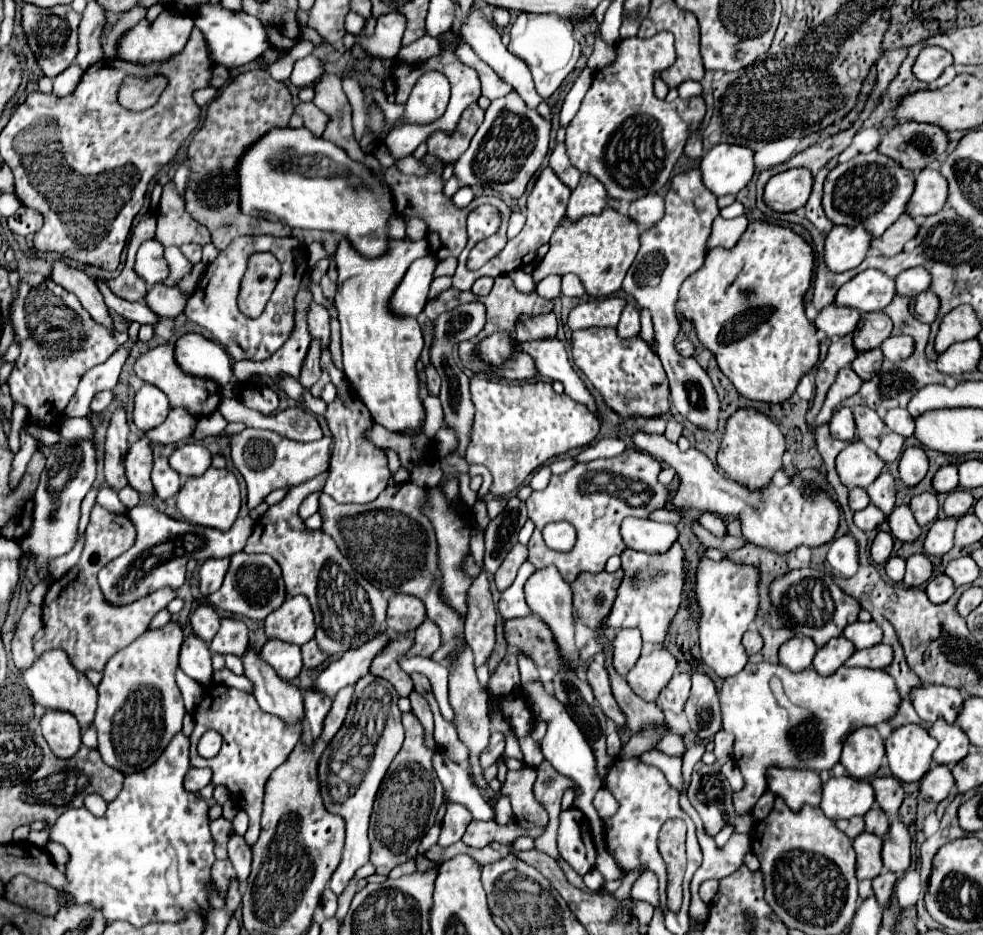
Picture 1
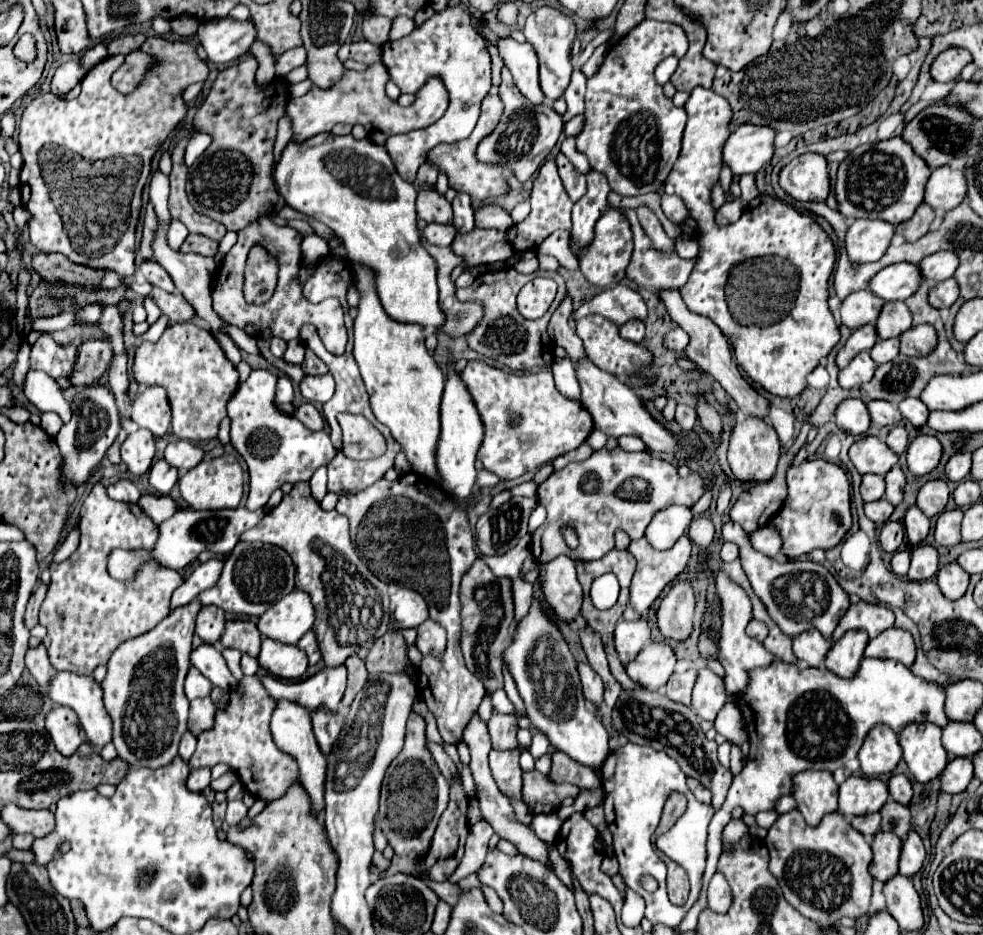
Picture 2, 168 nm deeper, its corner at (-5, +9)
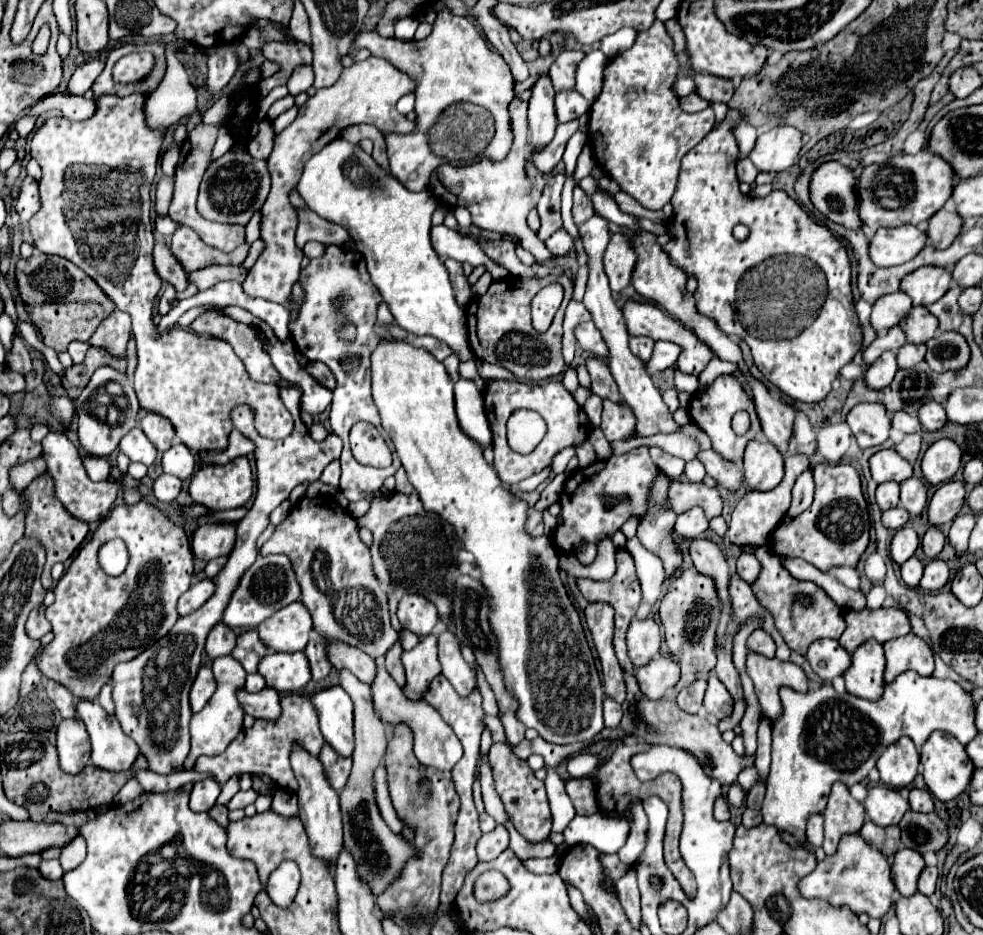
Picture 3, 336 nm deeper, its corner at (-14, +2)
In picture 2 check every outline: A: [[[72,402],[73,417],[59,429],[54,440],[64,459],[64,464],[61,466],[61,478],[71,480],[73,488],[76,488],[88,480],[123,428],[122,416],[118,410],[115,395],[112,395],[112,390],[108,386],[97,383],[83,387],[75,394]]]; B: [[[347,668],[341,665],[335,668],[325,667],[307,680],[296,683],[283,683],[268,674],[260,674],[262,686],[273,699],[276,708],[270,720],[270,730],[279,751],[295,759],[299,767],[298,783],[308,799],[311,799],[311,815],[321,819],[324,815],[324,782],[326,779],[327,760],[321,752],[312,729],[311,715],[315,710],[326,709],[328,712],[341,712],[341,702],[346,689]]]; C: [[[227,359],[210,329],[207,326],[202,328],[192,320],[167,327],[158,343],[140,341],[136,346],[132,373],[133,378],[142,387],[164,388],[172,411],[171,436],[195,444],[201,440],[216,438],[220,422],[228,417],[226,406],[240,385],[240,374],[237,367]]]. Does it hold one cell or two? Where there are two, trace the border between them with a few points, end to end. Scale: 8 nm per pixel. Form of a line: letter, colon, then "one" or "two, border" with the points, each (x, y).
A: one
B: two, border (276, 699), (284, 698), (298, 703), (311, 713)
C: one

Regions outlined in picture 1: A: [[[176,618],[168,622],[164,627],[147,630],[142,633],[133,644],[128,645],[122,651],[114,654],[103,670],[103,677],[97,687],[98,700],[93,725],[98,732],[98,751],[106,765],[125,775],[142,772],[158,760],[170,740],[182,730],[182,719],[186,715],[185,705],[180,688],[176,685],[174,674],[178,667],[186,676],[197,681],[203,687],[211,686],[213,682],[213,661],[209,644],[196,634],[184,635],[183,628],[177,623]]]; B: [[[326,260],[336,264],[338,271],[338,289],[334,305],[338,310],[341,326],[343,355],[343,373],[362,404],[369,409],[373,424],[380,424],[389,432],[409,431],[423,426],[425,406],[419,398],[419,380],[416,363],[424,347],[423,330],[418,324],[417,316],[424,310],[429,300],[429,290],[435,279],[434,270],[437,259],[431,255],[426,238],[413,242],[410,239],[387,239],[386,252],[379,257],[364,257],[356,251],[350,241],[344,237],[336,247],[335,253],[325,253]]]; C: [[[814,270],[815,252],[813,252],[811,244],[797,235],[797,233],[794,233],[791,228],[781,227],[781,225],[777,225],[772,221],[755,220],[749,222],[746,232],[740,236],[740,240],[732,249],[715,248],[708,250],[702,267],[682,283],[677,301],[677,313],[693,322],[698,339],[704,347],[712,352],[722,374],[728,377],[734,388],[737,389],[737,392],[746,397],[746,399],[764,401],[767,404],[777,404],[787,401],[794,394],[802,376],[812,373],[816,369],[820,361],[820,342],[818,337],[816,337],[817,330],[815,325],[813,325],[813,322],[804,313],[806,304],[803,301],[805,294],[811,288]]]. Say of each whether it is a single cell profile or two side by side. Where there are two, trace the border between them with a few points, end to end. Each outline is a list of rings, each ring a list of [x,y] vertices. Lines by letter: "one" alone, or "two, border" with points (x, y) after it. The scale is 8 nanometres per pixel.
A: two, border (185, 635), (179, 648), (179, 666)
B: two, border (430, 254), (416, 258), (408, 266), (389, 301), (389, 307), (395, 313), (416, 317)
C: one

